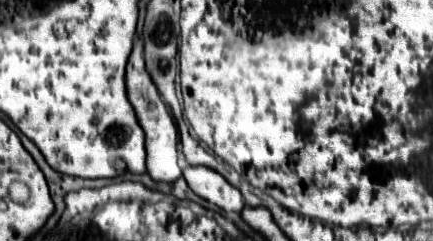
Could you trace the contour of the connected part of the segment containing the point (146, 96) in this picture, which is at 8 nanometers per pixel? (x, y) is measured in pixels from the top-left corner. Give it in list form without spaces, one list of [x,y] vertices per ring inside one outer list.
[[[139,39],[129,55],[127,71],[125,71],[125,87],[127,87],[127,99],[135,109],[137,121],[141,129],[145,131],[145,151],[147,151],[147,173],[153,181],[163,181],[163,183],[173,183],[181,177],[181,167],[177,163],[177,129],[167,113],[167,107],[157,91],[157,87],[151,83],[151,77],[145,69],[143,61],[143,41]]]

